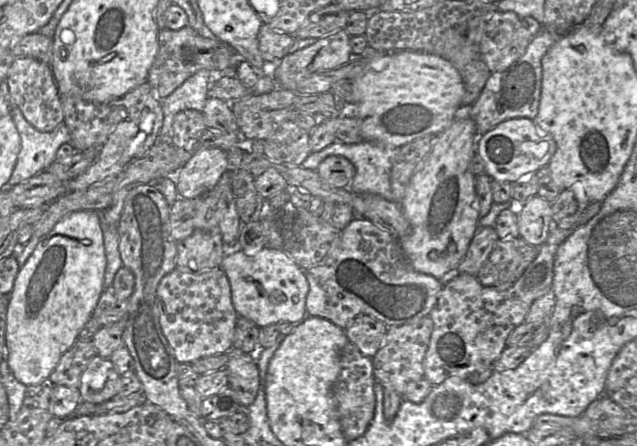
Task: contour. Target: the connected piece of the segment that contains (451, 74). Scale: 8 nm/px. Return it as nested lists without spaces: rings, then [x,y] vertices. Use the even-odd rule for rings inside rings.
[[[399,51],[375,55],[367,70],[351,81],[354,103],[345,104],[342,116],[357,118],[363,141],[377,142],[387,147],[402,147],[426,135],[438,135],[454,120],[464,95],[465,86],[455,66],[448,60],[424,52]]]

